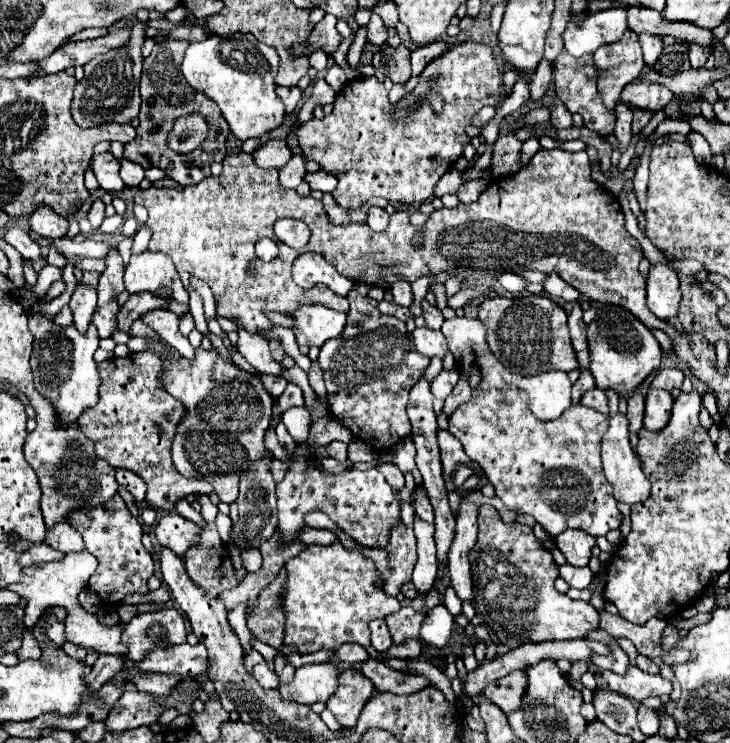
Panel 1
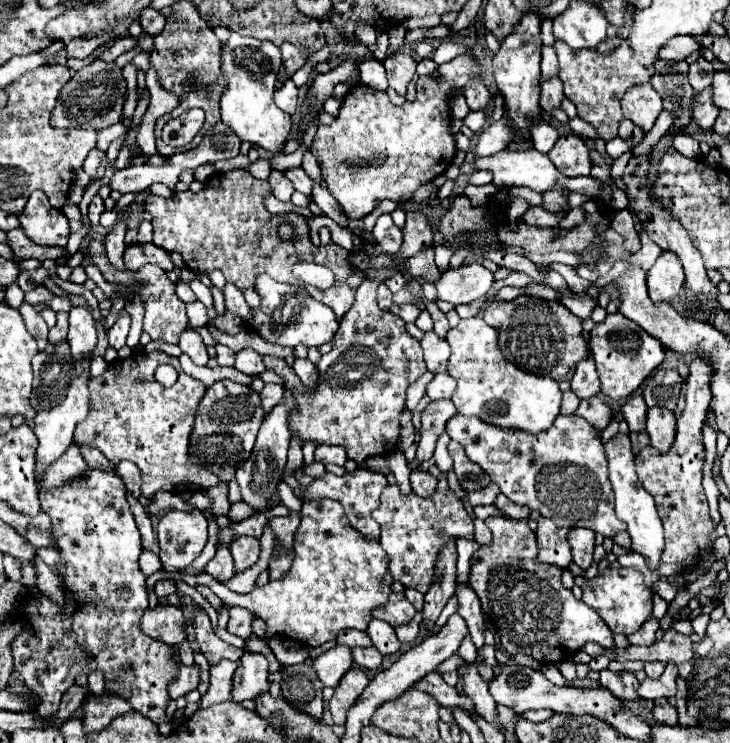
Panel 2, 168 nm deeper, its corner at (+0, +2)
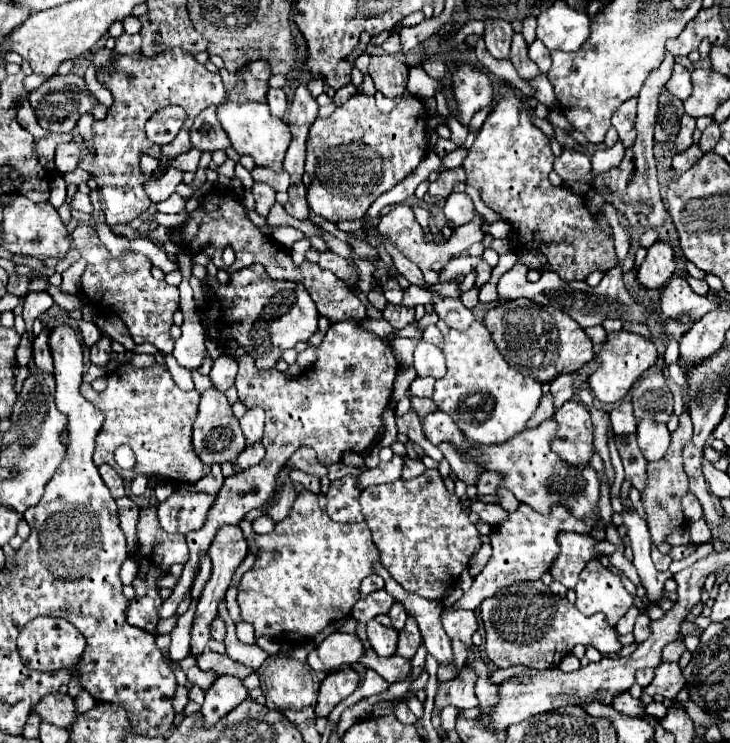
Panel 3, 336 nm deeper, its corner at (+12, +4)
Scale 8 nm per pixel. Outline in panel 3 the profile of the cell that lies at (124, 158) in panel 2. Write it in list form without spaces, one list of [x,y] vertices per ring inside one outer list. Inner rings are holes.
[[[180,47],[162,51],[154,57],[146,57],[142,53],[118,55],[116,51],[110,49],[98,49],[92,57],[92,63],[96,69],[98,83],[112,93],[114,103],[104,121],[94,121],[92,125],[94,139],[90,143],[88,141],[82,143],[84,151],[80,157],[80,167],[96,179],[106,223],[114,227],[120,223],[134,221],[140,213],[144,213],[152,205],[150,197],[144,191],[144,183],[148,179],[140,171],[138,165],[140,157],[142,155],[156,157],[158,169],[164,173],[170,159],[188,153],[192,149],[190,127],[196,115],[200,115],[210,105],[222,103],[226,91],[218,73],[210,73],[204,65],[196,63],[192,53]],[[166,105],[180,105],[188,113],[188,117],[172,143],[156,145],[146,137],[144,123],[152,117],[154,111]]]

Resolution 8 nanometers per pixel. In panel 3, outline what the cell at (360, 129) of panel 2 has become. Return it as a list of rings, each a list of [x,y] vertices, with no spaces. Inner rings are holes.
[[[364,93],[352,95],[326,119],[318,117],[310,127],[306,149],[310,211],[332,223],[362,219],[382,193],[398,185],[424,159],[428,149],[426,123],[428,113],[418,97],[400,99],[390,113],[380,113],[374,97]]]

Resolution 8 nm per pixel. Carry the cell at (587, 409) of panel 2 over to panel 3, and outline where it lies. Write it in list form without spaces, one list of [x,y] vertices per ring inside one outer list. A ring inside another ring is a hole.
[[[566,401],[554,415],[558,423],[556,437],[552,439],[552,451],[576,469],[584,469],[590,457],[596,453],[592,445],[592,421],[588,409],[578,401]]]

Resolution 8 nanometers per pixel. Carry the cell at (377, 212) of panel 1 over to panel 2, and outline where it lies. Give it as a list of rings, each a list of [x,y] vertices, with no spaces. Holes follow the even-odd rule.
[[[384,213],[378,217],[372,235],[384,253],[396,253],[402,245],[402,231],[394,225],[390,213]]]

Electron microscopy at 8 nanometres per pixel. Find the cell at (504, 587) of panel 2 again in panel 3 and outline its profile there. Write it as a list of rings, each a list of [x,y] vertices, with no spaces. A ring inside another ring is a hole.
[[[540,579],[538,581],[524,581],[524,583],[516,583],[514,587],[508,589],[500,589],[496,593],[496,597],[486,599],[480,605],[480,615],[484,621],[484,629],[486,629],[486,655],[488,659],[498,667],[498,669],[508,669],[514,665],[528,665],[528,667],[536,667],[536,669],[552,669],[558,667],[560,661],[574,649],[574,645],[592,645],[596,647],[602,655],[608,653],[618,653],[622,651],[622,643],[618,641],[618,633],[616,627],[608,625],[604,615],[596,613],[596,615],[582,615],[574,603],[570,603],[568,599],[560,599],[556,597]]]

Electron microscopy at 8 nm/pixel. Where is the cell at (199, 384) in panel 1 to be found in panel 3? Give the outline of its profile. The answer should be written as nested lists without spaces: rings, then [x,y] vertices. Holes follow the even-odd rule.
[[[208,389],[200,397],[198,417],[194,421],[194,449],[206,465],[234,461],[238,457],[238,453],[244,449],[244,433],[240,429],[240,423],[232,413],[232,407],[226,401],[226,395],[216,389]]]

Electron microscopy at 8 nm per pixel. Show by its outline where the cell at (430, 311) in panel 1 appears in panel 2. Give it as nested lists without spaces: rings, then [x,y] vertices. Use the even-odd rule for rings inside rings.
[[[422,291],[422,301],[426,306],[426,311],[430,313],[430,317],[432,317],[432,321],[434,321],[434,333],[436,335],[440,335],[440,337],[446,337],[446,331],[450,329],[450,325],[448,325],[448,319],[446,319],[446,315],[436,307],[436,303],[434,301],[428,301],[424,298],[424,294]]]

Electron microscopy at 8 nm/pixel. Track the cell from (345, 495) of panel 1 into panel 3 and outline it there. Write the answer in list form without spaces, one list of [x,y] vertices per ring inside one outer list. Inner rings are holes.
[[[342,477],[330,485],[328,491],[328,515],[338,523],[358,523],[362,521],[362,511],[358,505],[360,489],[356,489],[356,477]]]

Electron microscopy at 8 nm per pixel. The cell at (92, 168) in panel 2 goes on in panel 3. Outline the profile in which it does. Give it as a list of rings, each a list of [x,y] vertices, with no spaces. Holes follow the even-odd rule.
[[[60,143],[56,147],[56,155],[54,155],[54,165],[60,173],[68,173],[74,171],[80,159],[80,145],[76,143]]]

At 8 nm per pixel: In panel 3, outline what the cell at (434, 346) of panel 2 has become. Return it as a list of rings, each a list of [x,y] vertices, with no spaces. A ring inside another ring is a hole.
[[[420,341],[420,345],[414,351],[414,369],[420,377],[444,377],[446,375],[446,365],[444,365],[444,355],[438,347],[434,347],[432,343]]]

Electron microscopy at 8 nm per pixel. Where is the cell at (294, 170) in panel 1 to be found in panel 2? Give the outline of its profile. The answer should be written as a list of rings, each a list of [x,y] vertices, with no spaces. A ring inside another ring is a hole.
[[[274,169],[274,171],[270,173],[268,181],[270,181],[272,193],[274,193],[276,199],[280,199],[280,201],[290,201],[290,195],[294,193],[294,189],[292,189],[292,181],[288,181],[288,177],[284,177],[284,171]]]

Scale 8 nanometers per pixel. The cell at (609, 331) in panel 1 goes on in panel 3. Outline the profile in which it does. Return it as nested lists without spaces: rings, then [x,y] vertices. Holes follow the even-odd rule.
[[[618,331],[614,335],[608,335],[606,343],[602,343],[600,347],[600,359],[602,359],[602,365],[590,375],[588,379],[588,385],[590,389],[594,391],[596,399],[602,401],[602,403],[618,403],[624,399],[624,395],[630,391],[630,387],[634,385],[634,381],[646,371],[650,369],[656,359],[658,359],[658,353],[656,353],[656,345],[640,335],[634,335],[634,333],[628,333],[628,331]]]

